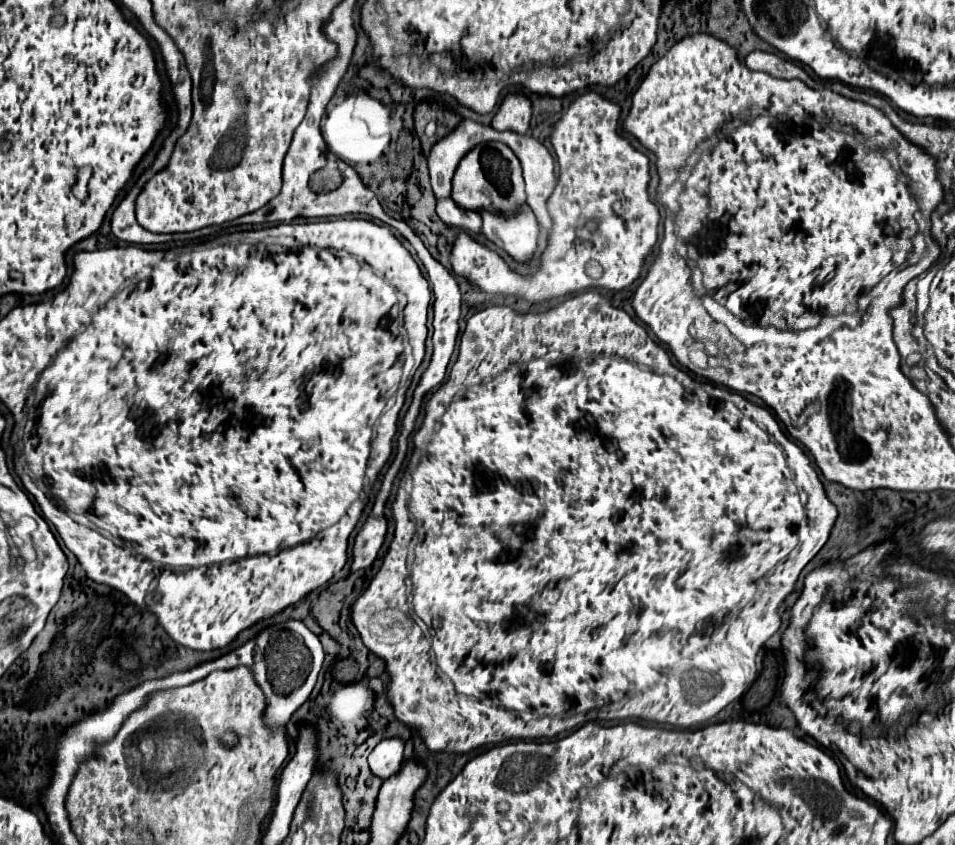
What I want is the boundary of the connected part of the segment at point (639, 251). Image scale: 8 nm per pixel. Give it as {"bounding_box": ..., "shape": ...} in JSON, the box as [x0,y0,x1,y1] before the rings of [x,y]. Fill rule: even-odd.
{"bounding_box":[450,89,660,305],"shape":[[[586,89],[568,105],[562,117],[552,125],[550,143],[556,151],[558,165],[560,165],[558,185],[547,201],[548,213],[554,225],[548,235],[546,249],[540,255],[532,273],[522,275],[514,271],[496,251],[478,243],[468,233],[458,233],[458,237],[452,243],[452,251],[450,251],[452,271],[484,293],[516,295],[528,301],[530,305],[574,295],[592,287],[602,287],[609,291],[629,288],[640,277],[644,259],[652,253],[652,247],[657,242],[660,213],[658,207],[648,199],[650,159],[638,149],[634,149],[630,141],[620,133],[618,127],[620,113],[622,109],[616,101],[602,97],[596,89]],[[588,219],[598,221],[596,233],[590,233],[586,229]]]}

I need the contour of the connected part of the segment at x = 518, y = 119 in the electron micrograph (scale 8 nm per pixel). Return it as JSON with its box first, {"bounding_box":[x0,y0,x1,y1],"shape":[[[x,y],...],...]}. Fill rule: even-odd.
{"bounding_box":[492,93,530,133],"shape":[[[508,93],[492,119],[492,127],[498,131],[528,133],[530,115],[530,99],[524,93]]]}

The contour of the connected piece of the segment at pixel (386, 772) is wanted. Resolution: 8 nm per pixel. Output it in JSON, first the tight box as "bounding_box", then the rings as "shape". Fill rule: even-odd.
{"bounding_box":[368,737,404,779],"shape":[[[390,737],[382,739],[374,747],[374,751],[368,757],[368,763],[374,775],[378,775],[380,779],[388,779],[392,773],[400,769],[402,759],[404,759],[404,741],[398,737]]]}

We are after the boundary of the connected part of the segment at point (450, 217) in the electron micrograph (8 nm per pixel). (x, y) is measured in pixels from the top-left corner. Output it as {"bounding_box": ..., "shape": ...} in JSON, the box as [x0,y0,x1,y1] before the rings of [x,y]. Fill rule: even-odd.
{"bounding_box":[436,197,482,233],"shape":[[[452,197],[438,199],[438,203],[436,203],[436,213],[438,213],[438,217],[440,217],[446,225],[462,227],[462,229],[468,229],[468,231],[472,231],[472,233],[478,233],[478,231],[482,229],[480,215],[474,213],[474,211],[468,211],[468,209],[458,207],[458,205],[452,201]]]}

